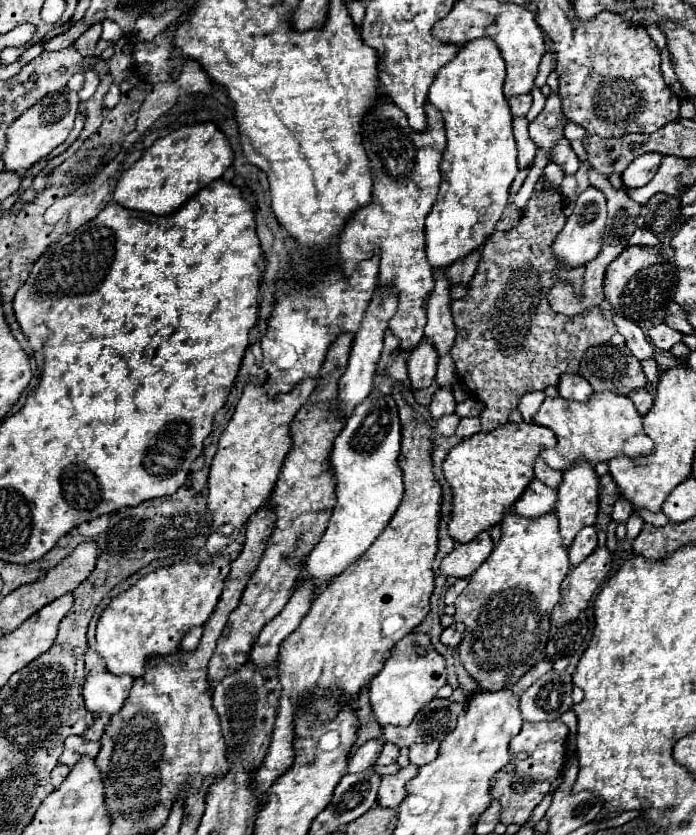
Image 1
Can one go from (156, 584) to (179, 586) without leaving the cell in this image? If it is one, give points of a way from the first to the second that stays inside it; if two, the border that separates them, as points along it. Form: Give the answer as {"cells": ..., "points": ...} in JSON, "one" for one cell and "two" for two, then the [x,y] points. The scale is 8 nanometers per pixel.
{"cells":"one","points":[[167,581]]}

